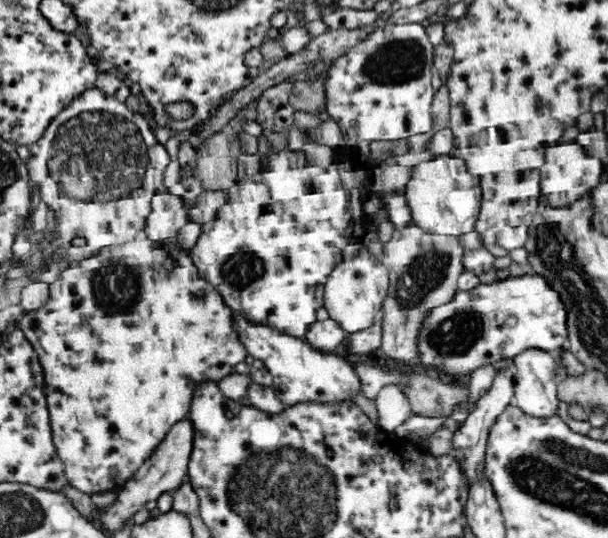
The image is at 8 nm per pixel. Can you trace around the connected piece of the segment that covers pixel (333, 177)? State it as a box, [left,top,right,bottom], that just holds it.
[192,151,373,338]

